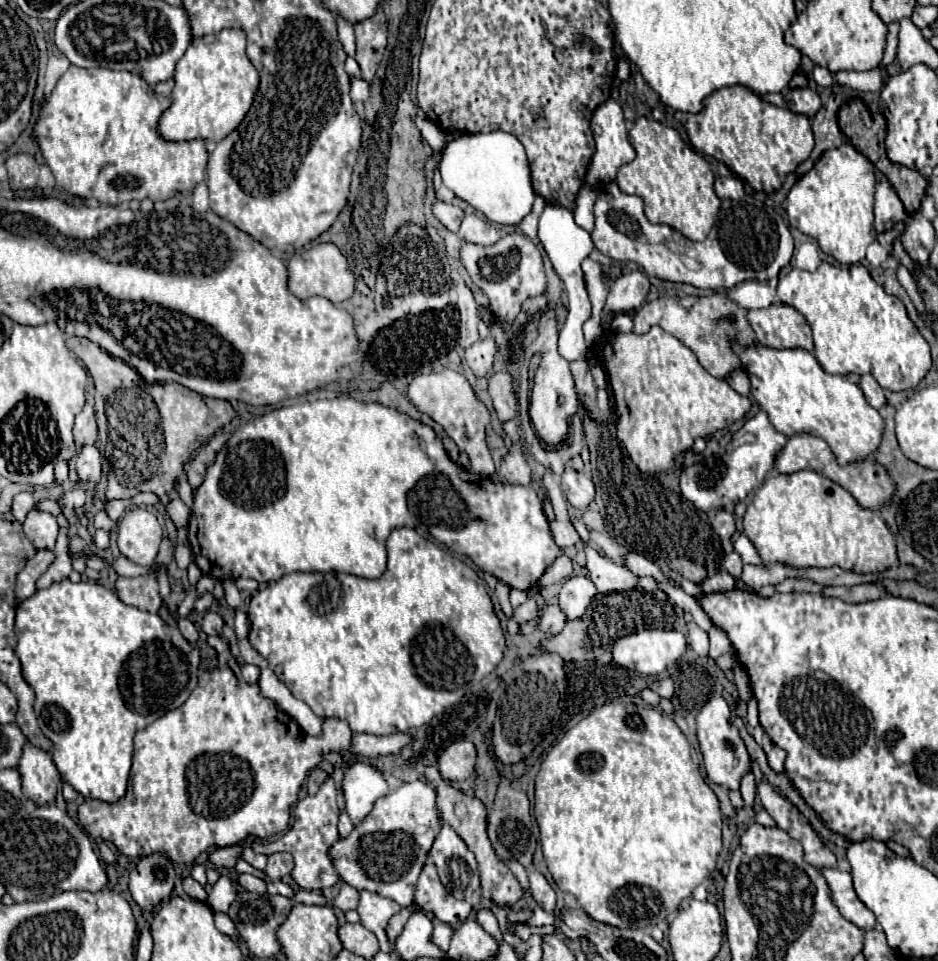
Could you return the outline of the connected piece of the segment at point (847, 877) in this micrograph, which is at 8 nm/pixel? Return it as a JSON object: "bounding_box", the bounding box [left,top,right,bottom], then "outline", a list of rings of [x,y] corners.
{"bounding_box":[821,868,875,930],"outline":[[[823,868],[821,874],[825,876],[831,892],[833,892],[833,900],[837,904],[837,908],[841,910],[841,914],[853,922],[855,926],[863,928],[863,930],[873,930],[875,926],[875,916],[873,912],[857,898],[855,890],[853,890],[853,880],[849,872],[841,872],[837,868]]]}

